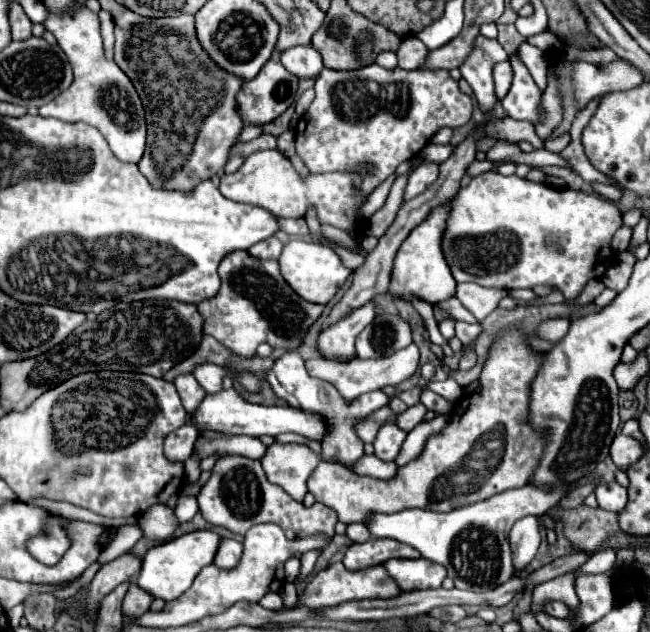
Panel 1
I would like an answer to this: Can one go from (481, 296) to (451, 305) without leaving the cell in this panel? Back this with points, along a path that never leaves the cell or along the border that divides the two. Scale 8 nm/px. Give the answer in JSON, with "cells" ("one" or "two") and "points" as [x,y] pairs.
{"cells":"two","points":[[455,295],[460,300],[460,303],[480,322]]}

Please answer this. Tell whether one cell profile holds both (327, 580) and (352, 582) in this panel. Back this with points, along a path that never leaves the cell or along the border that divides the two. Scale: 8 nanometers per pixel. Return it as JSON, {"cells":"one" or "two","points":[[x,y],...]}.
{"cells":"one","points":[[343,584],[346,577],[352,581]]}

